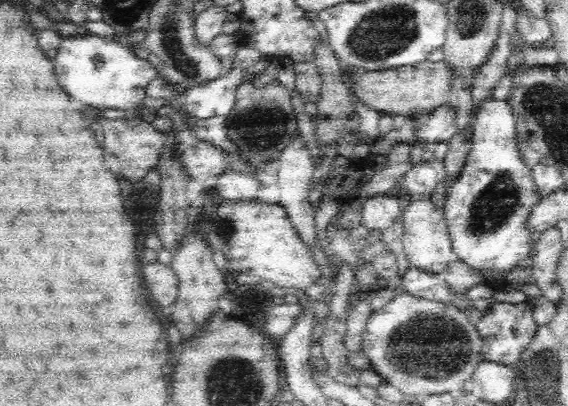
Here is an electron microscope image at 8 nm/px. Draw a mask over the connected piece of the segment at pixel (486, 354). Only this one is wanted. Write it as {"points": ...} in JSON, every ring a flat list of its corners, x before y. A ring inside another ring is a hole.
{"points":[[525,301,518,304,495,303,475,323,476,329,482,338,480,349,480,362,500,363,506,367,515,367,522,357,522,353,528,349,538,331,538,325,534,322,532,302]]}

